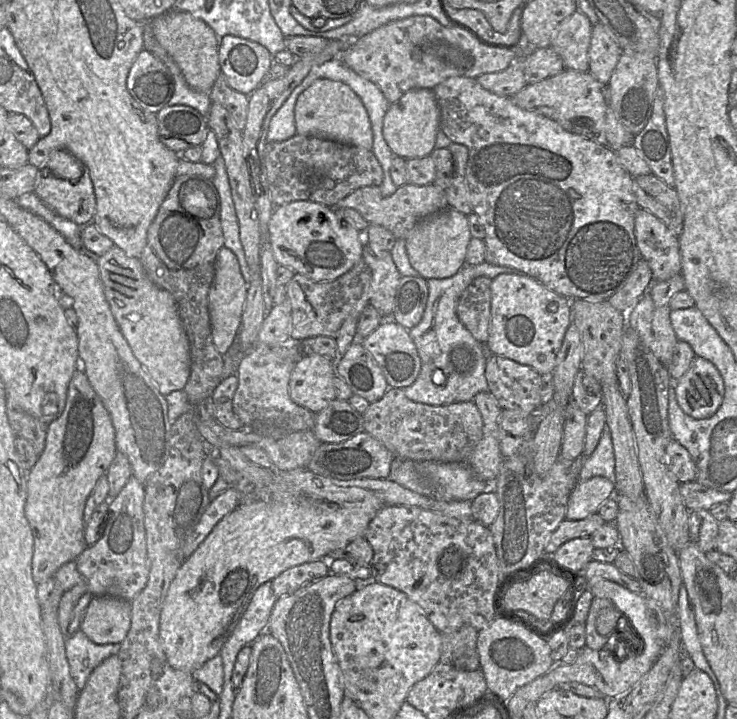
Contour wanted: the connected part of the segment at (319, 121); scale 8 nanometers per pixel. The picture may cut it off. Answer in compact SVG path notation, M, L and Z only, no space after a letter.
M331 79L315 80L297 99L296 131L300 135L317 136L344 144L373 148L371 122L361 99L347 84Z

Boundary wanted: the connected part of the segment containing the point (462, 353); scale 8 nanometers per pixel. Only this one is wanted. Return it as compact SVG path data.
M487 262L478 265L466 263L451 277L426 279L429 292L426 308L420 322L409 330L421 359L421 369L415 382L402 388L409 399L429 405L445 405L473 401L477 393L488 390L485 370L489 356L484 344L475 339L459 320L456 306L463 291L475 278L486 276L493 279L502 273L521 272Z

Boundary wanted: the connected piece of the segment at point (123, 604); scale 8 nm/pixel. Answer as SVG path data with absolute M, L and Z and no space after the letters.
M108 595L93 596L84 612L79 631L98 645L120 644L130 625L130 601Z

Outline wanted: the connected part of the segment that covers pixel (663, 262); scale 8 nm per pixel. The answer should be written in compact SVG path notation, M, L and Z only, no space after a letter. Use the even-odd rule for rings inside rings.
M642 208L635 218L635 237L641 258L652 271L653 282L665 281L681 273L679 236Z

